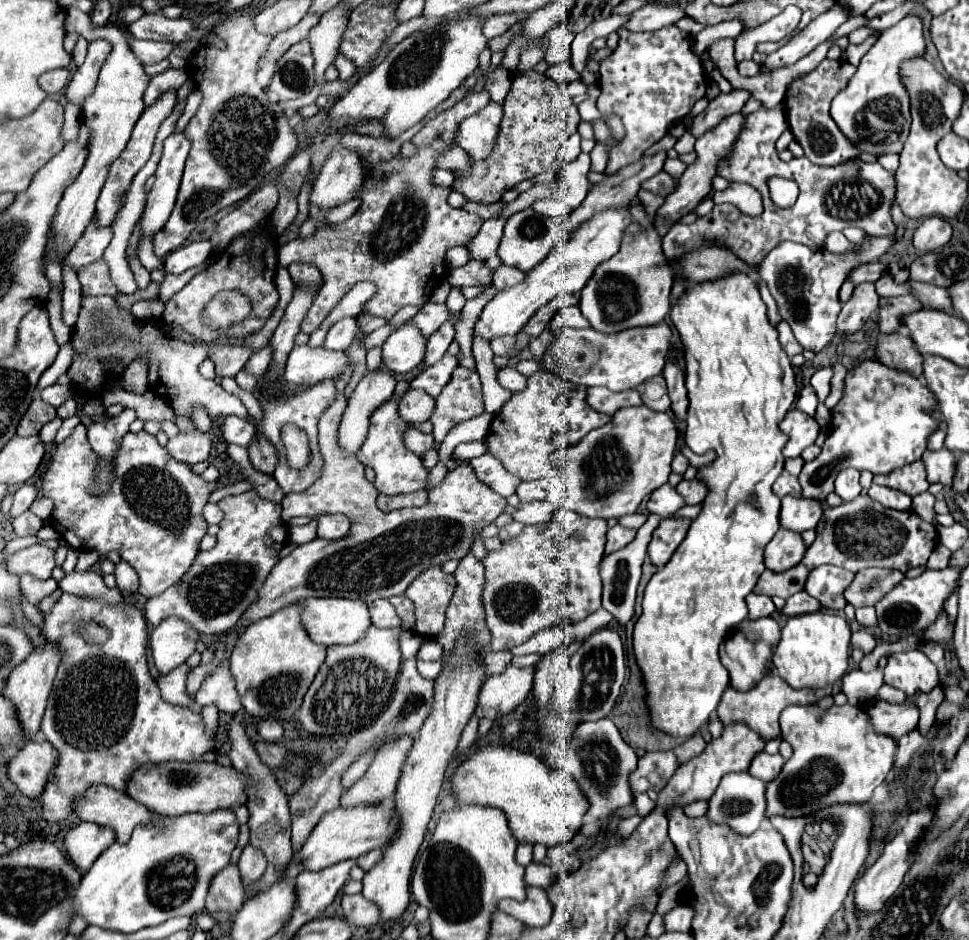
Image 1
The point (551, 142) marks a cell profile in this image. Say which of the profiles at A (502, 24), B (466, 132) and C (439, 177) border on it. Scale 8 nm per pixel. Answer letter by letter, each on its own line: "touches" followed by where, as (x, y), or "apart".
A: apart
B: touches (495, 139)
C: touches (453, 178)

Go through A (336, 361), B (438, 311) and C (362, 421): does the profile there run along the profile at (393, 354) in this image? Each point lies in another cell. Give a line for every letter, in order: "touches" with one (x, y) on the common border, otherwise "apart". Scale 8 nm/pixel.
A: apart
B: touches (418, 330)
C: touches (388, 370)

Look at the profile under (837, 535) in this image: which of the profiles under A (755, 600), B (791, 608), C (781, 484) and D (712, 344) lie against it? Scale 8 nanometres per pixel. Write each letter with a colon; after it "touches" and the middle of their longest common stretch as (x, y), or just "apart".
A: touches (761, 594)
B: touches (794, 594)
C: apart
D: touches (757, 579)

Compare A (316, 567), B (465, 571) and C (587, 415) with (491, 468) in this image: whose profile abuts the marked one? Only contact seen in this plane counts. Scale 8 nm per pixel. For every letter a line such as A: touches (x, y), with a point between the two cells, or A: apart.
A: touches (485, 483)
B: apart
C: touches (504, 466)

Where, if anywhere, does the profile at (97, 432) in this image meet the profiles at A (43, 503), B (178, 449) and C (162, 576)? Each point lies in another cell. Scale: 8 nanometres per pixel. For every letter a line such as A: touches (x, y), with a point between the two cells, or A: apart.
A: apart
B: apart
C: touches (100, 462)

